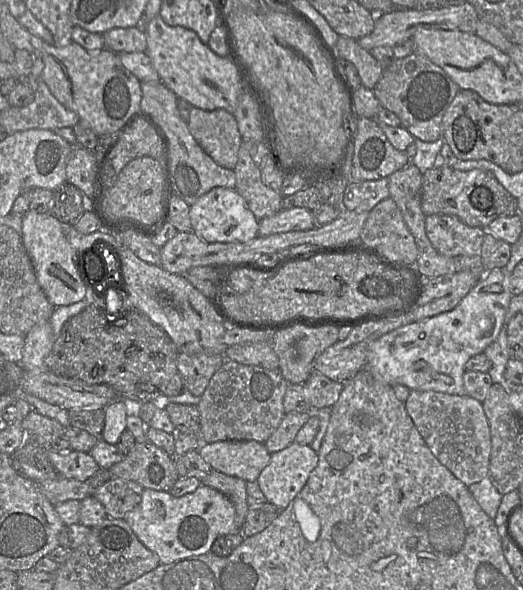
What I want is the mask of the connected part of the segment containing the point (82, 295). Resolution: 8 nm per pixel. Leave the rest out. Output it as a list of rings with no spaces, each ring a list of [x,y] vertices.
[[[27,211],[22,215],[21,237],[33,265],[37,281],[49,302],[54,306],[68,306],[86,298],[86,287],[72,260],[71,247],[66,238],[66,227],[50,213]]]

